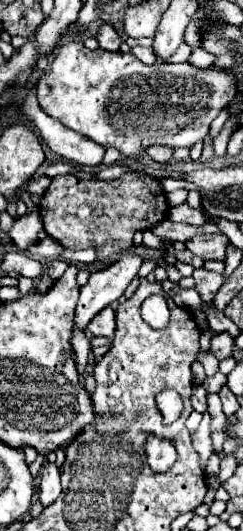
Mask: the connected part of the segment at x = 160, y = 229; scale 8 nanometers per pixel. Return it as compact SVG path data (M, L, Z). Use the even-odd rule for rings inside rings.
M165 218L153 226L151 231L160 238L179 242L186 242L196 235L221 233L217 226L211 222L206 222L203 226L198 227L185 223L175 223L169 218Z

